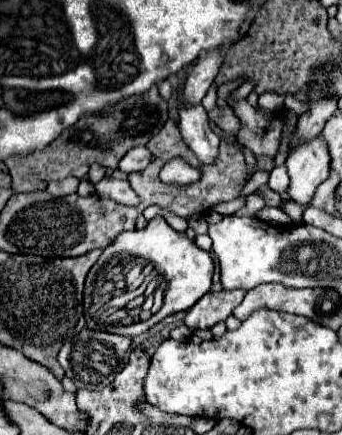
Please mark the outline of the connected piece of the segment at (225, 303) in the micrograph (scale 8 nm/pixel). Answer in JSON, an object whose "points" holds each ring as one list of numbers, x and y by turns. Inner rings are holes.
{"points":[[234,290,234,292,208,292,204,294,188,312,184,318,184,324,196,332,196,330,210,330,214,324,224,322,232,310,242,302,246,292]]}

